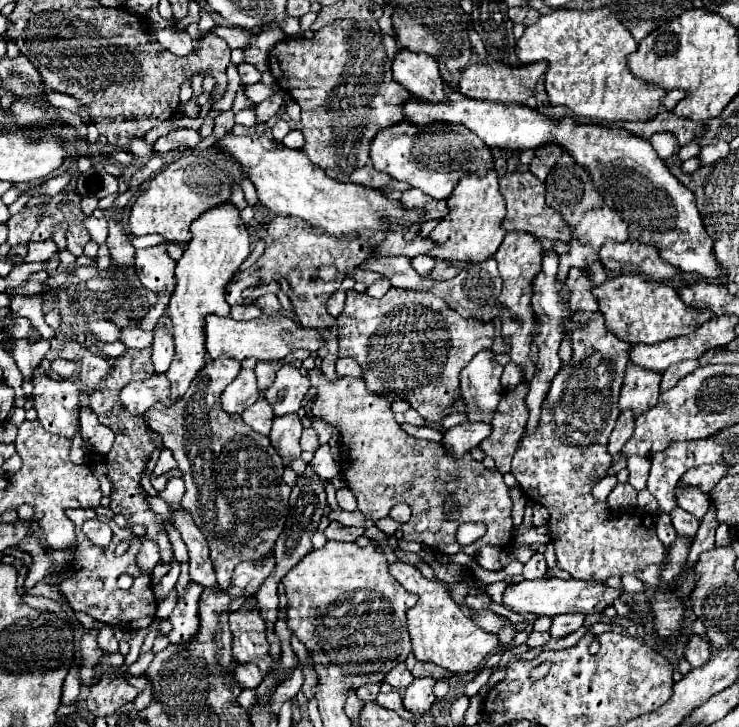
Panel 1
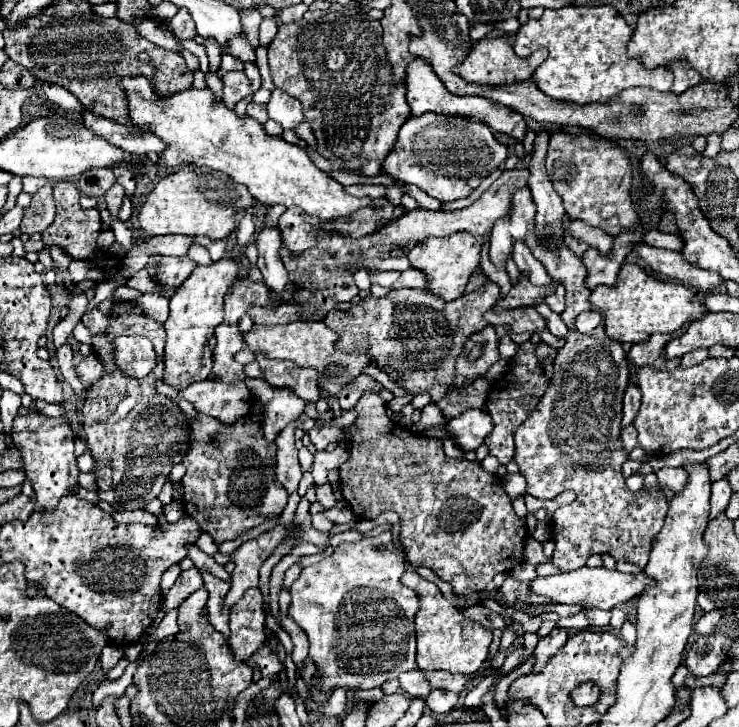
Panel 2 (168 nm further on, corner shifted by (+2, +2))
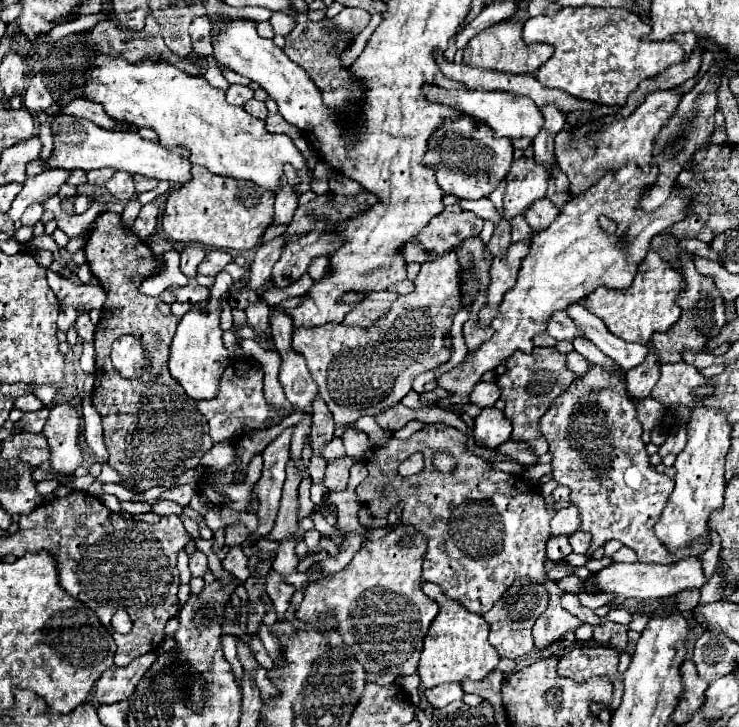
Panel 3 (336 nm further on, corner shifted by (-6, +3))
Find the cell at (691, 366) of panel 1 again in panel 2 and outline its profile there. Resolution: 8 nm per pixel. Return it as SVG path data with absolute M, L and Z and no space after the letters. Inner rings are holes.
M694 350L694 352L682 356L680 366L684 366L684 368L688 368L688 366L696 366L696 364L704 362L706 358L708 358L708 352L706 352L706 350Z

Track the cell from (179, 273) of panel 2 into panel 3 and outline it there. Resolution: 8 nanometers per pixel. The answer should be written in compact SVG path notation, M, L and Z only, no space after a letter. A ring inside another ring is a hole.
M212 249L206 253L206 257L202 259L202 263L198 265L198 273L200 275L210 275L216 277L228 263L232 261L232 255L228 251L222 249Z

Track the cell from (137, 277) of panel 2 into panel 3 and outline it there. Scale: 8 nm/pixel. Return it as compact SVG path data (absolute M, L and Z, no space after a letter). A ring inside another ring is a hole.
M190 283L190 285L184 285L184 287L172 285L172 287L168 287L168 291L174 293L178 301L188 301L188 303L204 305L204 301L208 299L208 289L198 285L198 283Z

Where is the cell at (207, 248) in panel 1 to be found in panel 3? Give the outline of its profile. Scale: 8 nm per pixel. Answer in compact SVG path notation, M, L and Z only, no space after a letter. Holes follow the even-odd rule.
M222 271L214 277L214 285L210 287L210 299L206 303L206 309L200 305L192 305L192 309L180 319L176 335L170 345L170 375L182 385L182 389L192 399L212 399L212 395L218 393L218 381L222 371L228 367L230 357L228 351L222 345L222 329L220 329L220 311L222 311L222 295L230 291L232 277Z

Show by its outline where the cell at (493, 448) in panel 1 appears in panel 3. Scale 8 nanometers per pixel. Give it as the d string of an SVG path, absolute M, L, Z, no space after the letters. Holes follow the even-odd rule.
M534 347L532 353L516 351L506 359L508 371L496 379L496 385L500 389L500 399L504 401L504 415L512 423L512 441L526 443L528 449L534 451L534 455L544 455L548 451L548 443L538 431L538 421L548 411L552 401L568 389L568 385L576 379L572 371L564 367L564 357L554 347Z

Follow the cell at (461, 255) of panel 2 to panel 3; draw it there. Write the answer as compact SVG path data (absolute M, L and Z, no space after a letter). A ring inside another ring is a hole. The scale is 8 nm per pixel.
M456 249L440 255L440 259L434 259L432 263L422 263L414 285L414 291L398 297L390 307L390 313L378 319L372 329L346 325L294 329L292 349L304 355L312 379L318 383L318 393L332 411L336 425L352 425L360 415L376 415L378 411L396 405L412 389L416 375L450 359L452 353L444 347L444 335L450 331L452 317L460 309L460 261Z

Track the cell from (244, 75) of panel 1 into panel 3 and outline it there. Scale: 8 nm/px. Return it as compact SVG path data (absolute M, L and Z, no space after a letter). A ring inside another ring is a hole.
M230 85L226 91L226 101L232 105L244 105L252 97L254 97L254 91L246 85Z

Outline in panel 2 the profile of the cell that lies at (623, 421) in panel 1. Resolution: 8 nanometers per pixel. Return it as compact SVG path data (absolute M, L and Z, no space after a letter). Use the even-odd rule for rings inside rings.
M630 382L626 392L624 392L624 418L622 418L622 426L628 426L636 418L636 412L640 408L640 398L642 398L640 388Z

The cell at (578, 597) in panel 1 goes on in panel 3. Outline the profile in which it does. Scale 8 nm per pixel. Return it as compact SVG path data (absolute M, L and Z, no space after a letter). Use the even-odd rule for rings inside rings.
M686 557L680 563L674 565L650 565L650 563L612 563L604 567L598 573L592 573L584 585L580 587L580 593L596 595L606 593L612 597L622 599L660 599L668 595L676 595L684 589L700 589L706 583L702 575L702 563L696 557Z

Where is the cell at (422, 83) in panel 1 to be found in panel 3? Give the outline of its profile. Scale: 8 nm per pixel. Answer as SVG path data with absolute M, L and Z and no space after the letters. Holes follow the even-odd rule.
M426 83L422 87L422 95L428 101L448 105L448 107L460 111L462 115L466 113L472 119L480 119L482 123L488 123L502 137L510 137L510 139L526 137L532 141L538 135L538 131L542 129L542 113L540 113L540 109L534 107L532 99L528 99L528 97L518 97L518 95L512 95L506 91L466 91L466 89L448 91L448 89L442 89L432 83L430 85Z

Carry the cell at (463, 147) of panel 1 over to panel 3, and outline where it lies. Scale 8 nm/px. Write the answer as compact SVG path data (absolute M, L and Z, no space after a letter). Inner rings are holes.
M460 115L456 119L444 119L444 123L432 133L424 155L424 165L432 167L438 187L446 191L446 195L480 199L488 197L506 177L512 163L512 153L514 149L508 137L496 137L486 123Z

